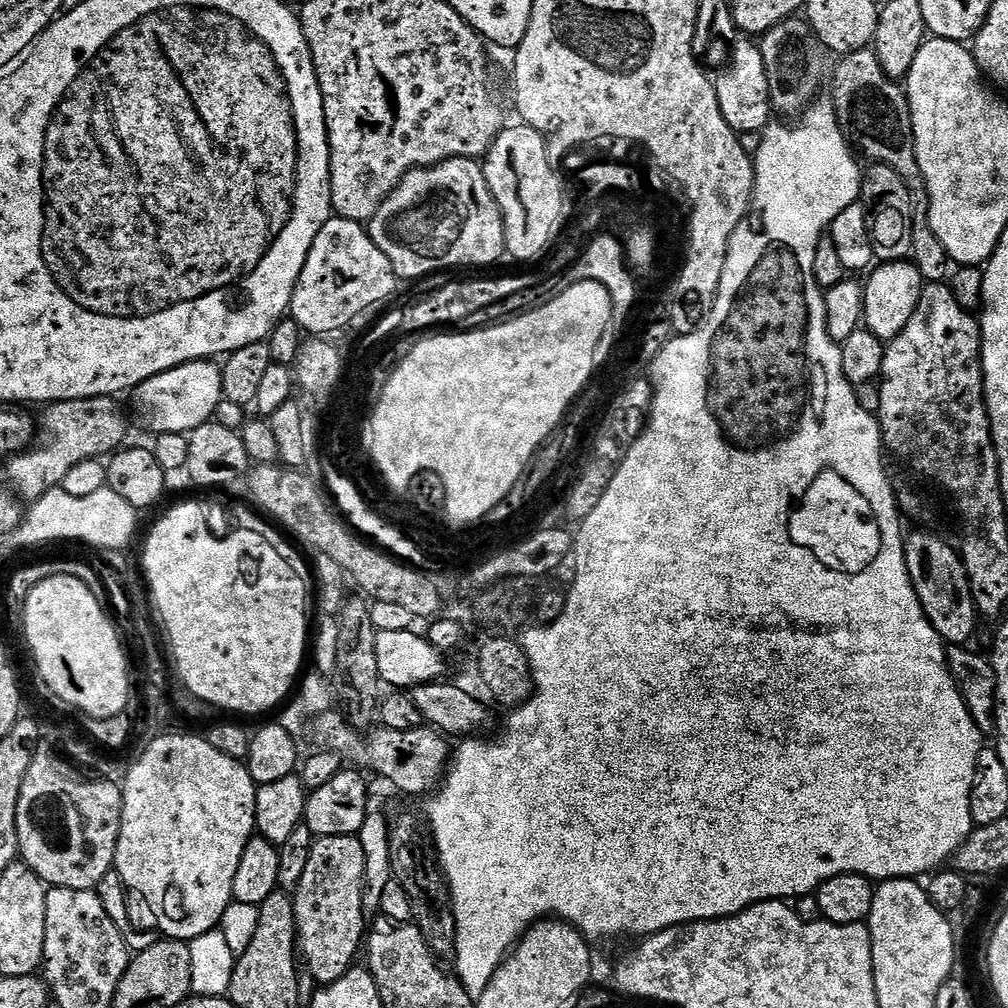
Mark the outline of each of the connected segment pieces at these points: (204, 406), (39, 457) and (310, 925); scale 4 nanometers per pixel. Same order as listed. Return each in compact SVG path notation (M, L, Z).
M192 360L189 364L179 364L176 368L166 370L134 389L136 396L136 412L140 420L152 431L183 432L191 434L194 429L209 423L215 417L216 408L224 399L221 365L207 360Z
M99 396L59 400L47 405L41 411L44 413L40 420L38 416L38 427L31 445L15 456L7 457L7 487L21 501L35 502L41 500L51 488L61 487L66 473L78 466L78 462L104 458L115 453L125 443L124 435L128 432L128 420L120 409L120 402L110 396Z
M359 835L355 836L321 836L315 841L310 850L310 858L306 862L306 871L302 873L302 882L295 890L294 901L296 907L296 934L298 937L298 956L307 966L310 966L310 973L315 978L317 985L327 986L338 982L348 973L349 968L357 963L356 951L361 951L362 945L366 940L366 920L364 924L364 911L366 905L364 902L364 871L366 870L366 858L362 850L362 842Z

